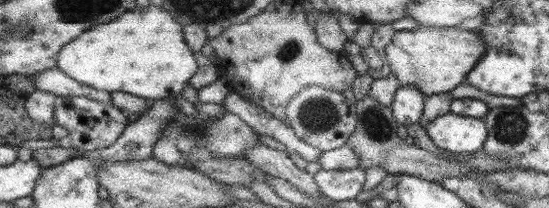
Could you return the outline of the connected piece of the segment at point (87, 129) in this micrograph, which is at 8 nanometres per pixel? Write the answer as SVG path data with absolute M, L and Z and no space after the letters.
M56 96L54 99L52 123L64 127L68 132L67 140L70 147L82 152L92 152L112 145L124 132L129 120L118 108L89 100L88 97Z

